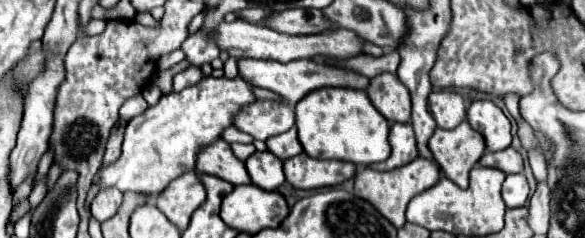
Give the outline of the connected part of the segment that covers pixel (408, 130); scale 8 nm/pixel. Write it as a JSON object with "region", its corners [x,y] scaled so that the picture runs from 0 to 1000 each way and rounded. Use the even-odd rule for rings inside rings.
{"region":[[[674,517],[667,534],[663,592],[667,592],[667,618],[670,618],[667,660],[653,685],[639,685],[639,693],[629,693],[629,702],[643,710],[643,718],[667,718],[667,710],[687,702],[687,693],[694,693],[694,685],[701,685],[715,660],[708,550],[697,517]]]}

